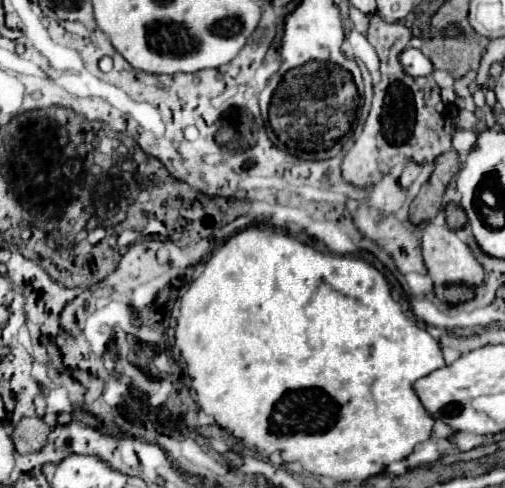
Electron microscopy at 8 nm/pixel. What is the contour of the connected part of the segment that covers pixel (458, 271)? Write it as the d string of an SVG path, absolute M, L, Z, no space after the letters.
M428 224L422 230L422 254L424 254L424 264L428 268L428 274L434 280L434 284L438 284L438 286L440 284L454 284L454 282L466 282L466 284L472 284L472 286L482 284L482 278L484 278L482 266L474 258L468 244L462 242L456 236L456 232L450 230L448 226Z

